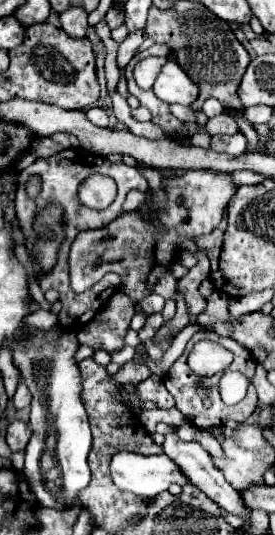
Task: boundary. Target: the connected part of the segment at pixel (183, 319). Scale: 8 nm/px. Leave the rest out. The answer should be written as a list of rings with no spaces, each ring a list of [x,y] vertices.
[[[177,294],[177,298],[175,298],[175,302],[177,302],[177,314],[173,316],[173,320],[169,322],[169,324],[163,324],[161,326],[161,330],[157,332],[157,340],[161,340],[163,336],[167,336],[169,332],[179,332],[179,330],[183,330],[191,320],[189,320],[189,310],[187,310],[187,302],[185,302],[185,298],[181,296],[181,294]]]

